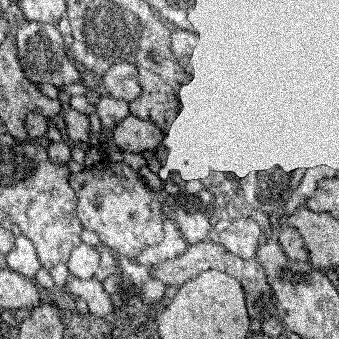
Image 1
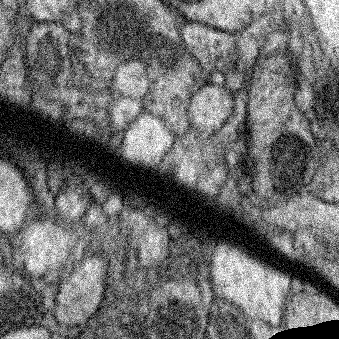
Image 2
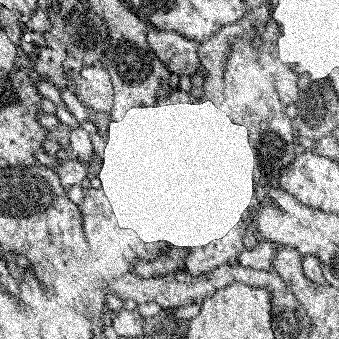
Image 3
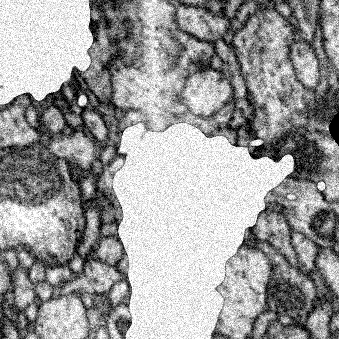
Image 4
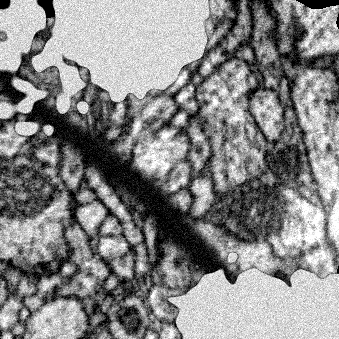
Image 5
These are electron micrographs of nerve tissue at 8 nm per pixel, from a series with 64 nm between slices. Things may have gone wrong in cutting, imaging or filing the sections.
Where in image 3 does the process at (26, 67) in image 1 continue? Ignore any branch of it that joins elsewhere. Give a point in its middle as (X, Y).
(50, 66)

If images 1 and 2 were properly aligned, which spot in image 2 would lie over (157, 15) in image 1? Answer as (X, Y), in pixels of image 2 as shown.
(169, 9)

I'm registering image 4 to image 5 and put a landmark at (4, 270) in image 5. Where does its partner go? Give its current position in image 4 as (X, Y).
(14, 259)

